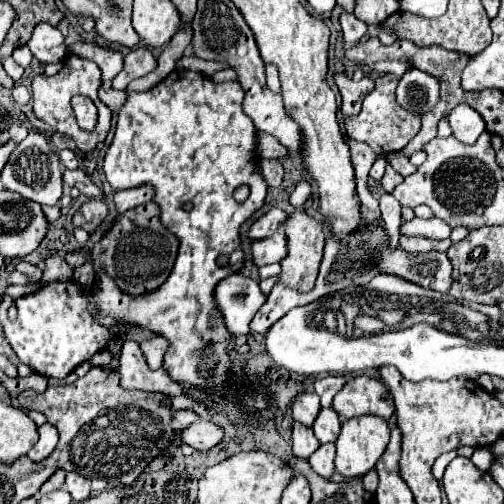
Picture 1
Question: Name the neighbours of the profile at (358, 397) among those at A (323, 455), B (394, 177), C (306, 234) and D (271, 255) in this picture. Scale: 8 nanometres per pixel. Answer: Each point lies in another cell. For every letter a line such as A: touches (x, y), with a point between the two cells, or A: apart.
A: apart
B: apart
C: apart
D: apart

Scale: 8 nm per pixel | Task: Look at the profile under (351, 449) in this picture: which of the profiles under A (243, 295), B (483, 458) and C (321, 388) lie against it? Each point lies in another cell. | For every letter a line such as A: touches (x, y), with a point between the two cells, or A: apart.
A: apart
B: apart
C: apart

